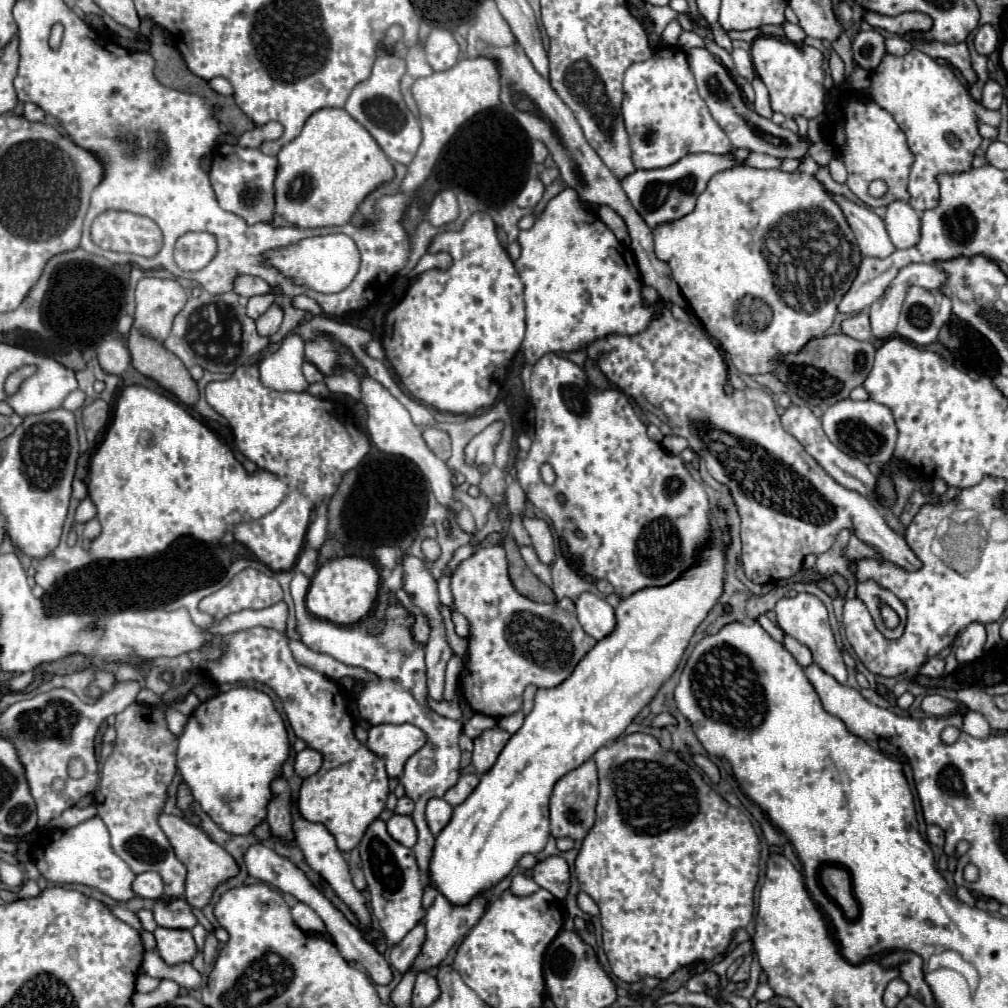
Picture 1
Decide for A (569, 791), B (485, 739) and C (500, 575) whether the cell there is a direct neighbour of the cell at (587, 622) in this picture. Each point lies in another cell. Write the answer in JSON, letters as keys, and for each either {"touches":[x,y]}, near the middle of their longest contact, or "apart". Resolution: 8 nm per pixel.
{"A":"apart","B":"apart","C":{"touches":[581,625]}}

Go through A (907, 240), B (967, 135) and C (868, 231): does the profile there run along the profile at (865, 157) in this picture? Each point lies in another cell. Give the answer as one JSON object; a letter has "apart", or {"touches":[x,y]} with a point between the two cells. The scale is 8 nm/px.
{"A":{"touches":[893,201]},"B":{"touches":[905,142]},"C":{"touches":[869,207]}}

